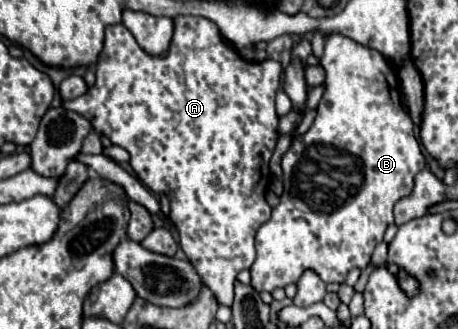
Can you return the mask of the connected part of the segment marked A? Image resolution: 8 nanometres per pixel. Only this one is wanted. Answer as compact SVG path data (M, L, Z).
M177 16L167 56L149 56L123 24L115 24L105 30L105 46L95 68L95 84L83 96L63 102L63 106L85 116L95 130L125 148L131 154L135 174L149 190L169 196L169 216L177 226L183 252L213 290L217 302L231 306L237 274L255 262L255 232L271 216L265 190L269 186L269 158L277 144L275 94L281 84L281 64L275 60L247 62L211 20Z

